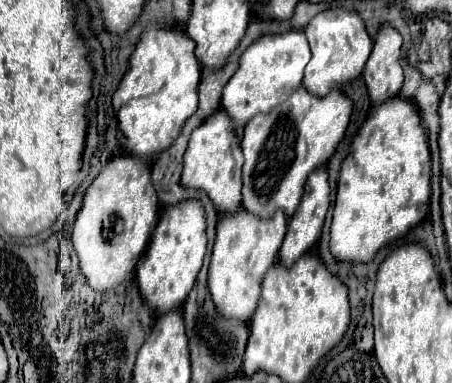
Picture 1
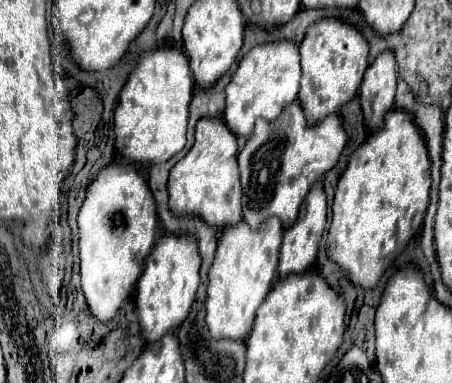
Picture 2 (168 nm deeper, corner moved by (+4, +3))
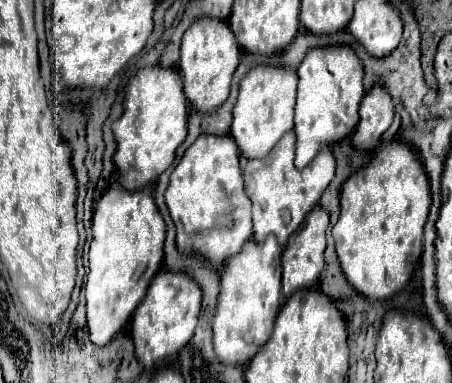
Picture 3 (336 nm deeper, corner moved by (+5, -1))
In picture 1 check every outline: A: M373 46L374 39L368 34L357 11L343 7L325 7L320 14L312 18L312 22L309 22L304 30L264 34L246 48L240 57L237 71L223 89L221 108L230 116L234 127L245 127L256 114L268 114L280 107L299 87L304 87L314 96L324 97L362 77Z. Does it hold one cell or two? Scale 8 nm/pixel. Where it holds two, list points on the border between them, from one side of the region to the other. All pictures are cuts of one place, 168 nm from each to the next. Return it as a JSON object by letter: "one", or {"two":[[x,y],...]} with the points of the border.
{"A":{"two":[[302,31],[310,52],[310,57],[303,68],[302,86]]}}

